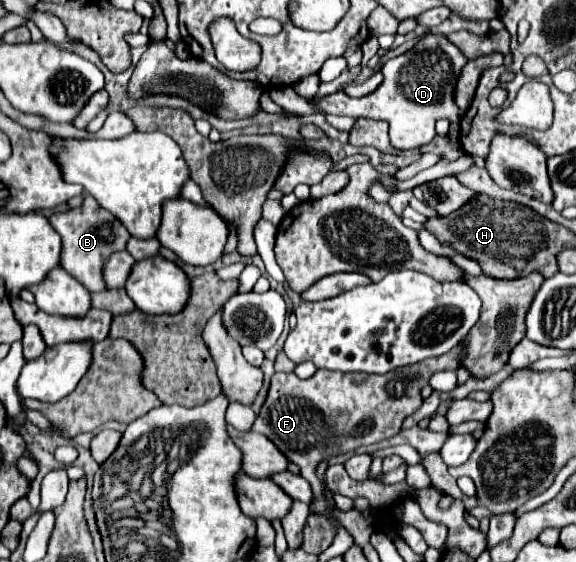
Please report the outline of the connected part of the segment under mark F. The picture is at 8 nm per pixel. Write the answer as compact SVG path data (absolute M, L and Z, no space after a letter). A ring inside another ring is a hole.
M465 342L457 344L443 356L421 360L417 364L397 368L395 372L365 374L361 382L355 382L355 372L317 370L317 374L309 380L301 380L295 372L275 374L271 378L269 396L251 430L265 434L293 464L301 468L301 476L313 482L315 506L311 506L311 510L317 514L325 514L323 486L315 484L313 474L319 460L333 458L337 454L395 436L401 428L403 418L413 414L421 406L421 388L429 384L433 372L457 370L461 366L459 360L463 360L463 348ZM323 416L329 420L331 426L325 448Z

